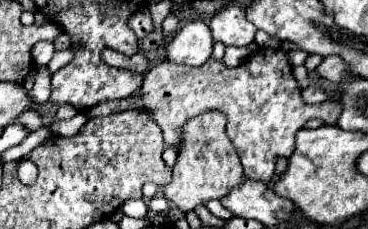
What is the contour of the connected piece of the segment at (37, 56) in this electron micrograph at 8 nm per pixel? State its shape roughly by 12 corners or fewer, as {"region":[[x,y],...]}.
{"region":[[53,41],[33,47],[33,61],[47,65],[55,55]]}

